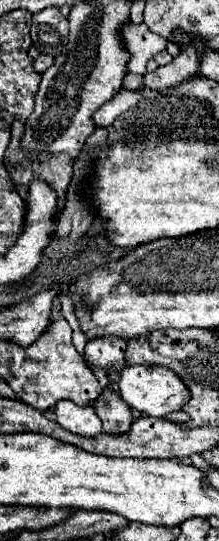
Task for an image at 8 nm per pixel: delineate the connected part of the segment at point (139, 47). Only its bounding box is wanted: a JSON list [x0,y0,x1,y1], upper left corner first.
[123,22,167,76]

